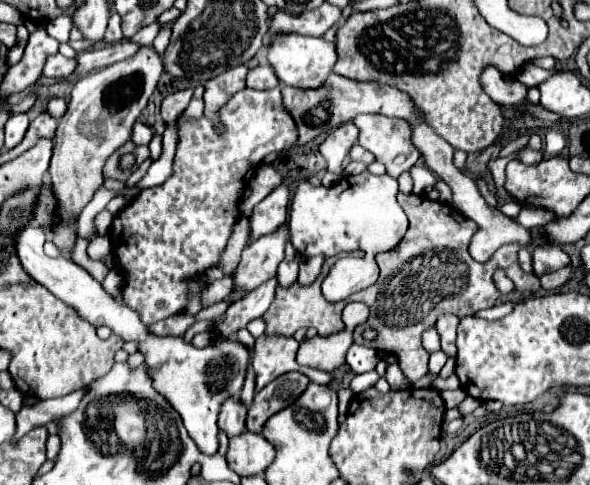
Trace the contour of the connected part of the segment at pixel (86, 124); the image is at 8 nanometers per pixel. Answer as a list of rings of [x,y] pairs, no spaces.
[[[143,45],[133,57],[113,63],[75,81],[69,107],[57,127],[55,149],[49,165],[53,193],[61,205],[61,223],[53,235],[53,243],[59,249],[71,249],[75,245],[75,221],[81,209],[91,201],[93,193],[101,187],[101,169],[107,157],[131,139],[133,123],[145,109],[149,97],[153,95],[161,73],[163,63],[155,47]]]

